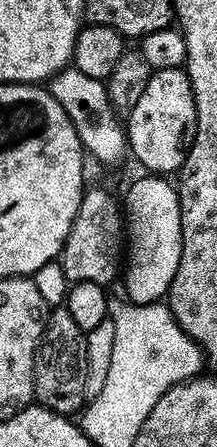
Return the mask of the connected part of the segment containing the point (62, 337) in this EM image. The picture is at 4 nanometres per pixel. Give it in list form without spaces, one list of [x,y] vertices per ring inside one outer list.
[[[56,306],[47,313],[44,333],[36,348],[32,390],[34,400],[41,408],[48,408],[59,416],[75,417],[86,404],[88,377],[88,337],[74,322],[70,310]]]

